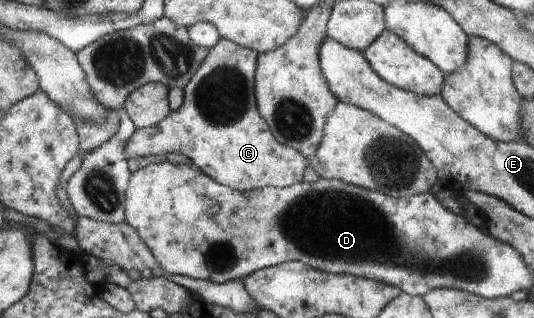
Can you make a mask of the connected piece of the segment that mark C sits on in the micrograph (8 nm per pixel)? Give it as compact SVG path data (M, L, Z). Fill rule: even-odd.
M221 38L219 44L211 48L209 56L203 60L196 76L193 76L184 89L183 107L177 112L172 111L157 126L138 129L125 144L125 160L156 154L164 156L170 153L180 153L193 160L196 167L219 184L240 192L266 187L286 188L300 184L303 180L303 172L307 170L307 166L310 166L308 158L305 158L297 150L280 144L258 110L256 70L259 56L251 48Z

